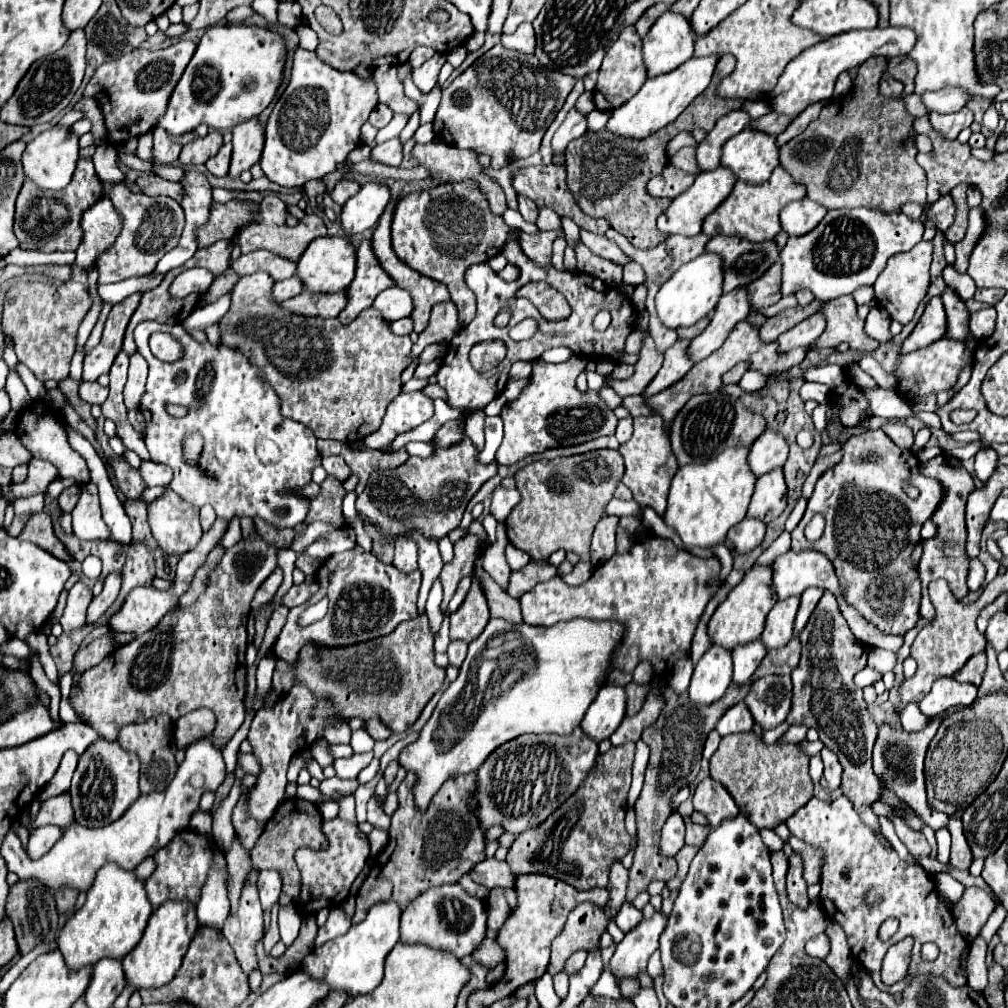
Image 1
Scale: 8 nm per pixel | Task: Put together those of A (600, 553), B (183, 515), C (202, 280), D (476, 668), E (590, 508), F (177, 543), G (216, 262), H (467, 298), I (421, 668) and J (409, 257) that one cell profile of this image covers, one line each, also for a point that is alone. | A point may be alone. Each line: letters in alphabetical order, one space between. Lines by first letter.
A
B F
C
D
E
G
H J
I

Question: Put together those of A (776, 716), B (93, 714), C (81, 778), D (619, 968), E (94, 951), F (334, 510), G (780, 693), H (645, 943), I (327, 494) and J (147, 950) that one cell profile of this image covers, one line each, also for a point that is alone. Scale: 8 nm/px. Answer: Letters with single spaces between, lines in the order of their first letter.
A G
B
C
D H
E
F I
J

